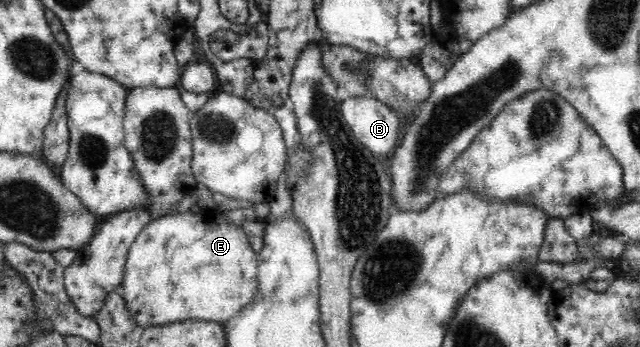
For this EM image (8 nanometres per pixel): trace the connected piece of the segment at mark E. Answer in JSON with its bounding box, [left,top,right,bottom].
[122,210,259,328]

